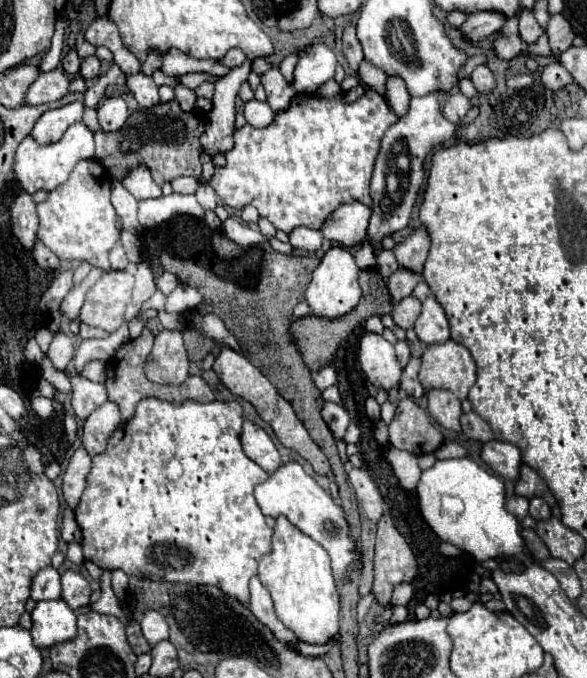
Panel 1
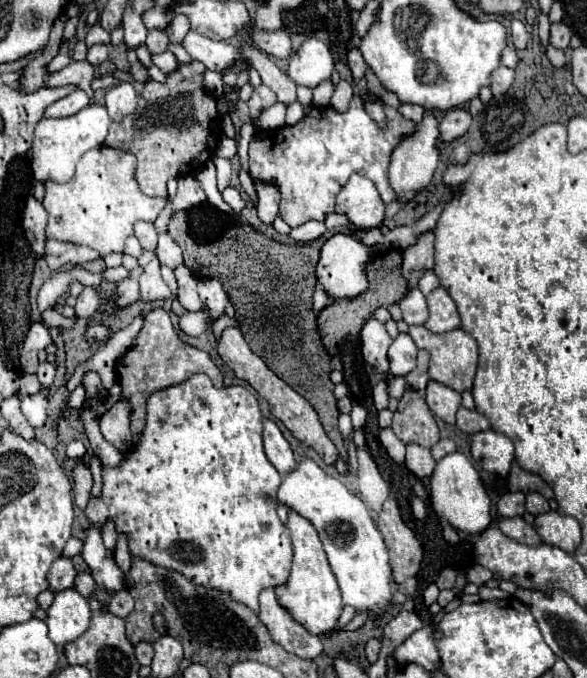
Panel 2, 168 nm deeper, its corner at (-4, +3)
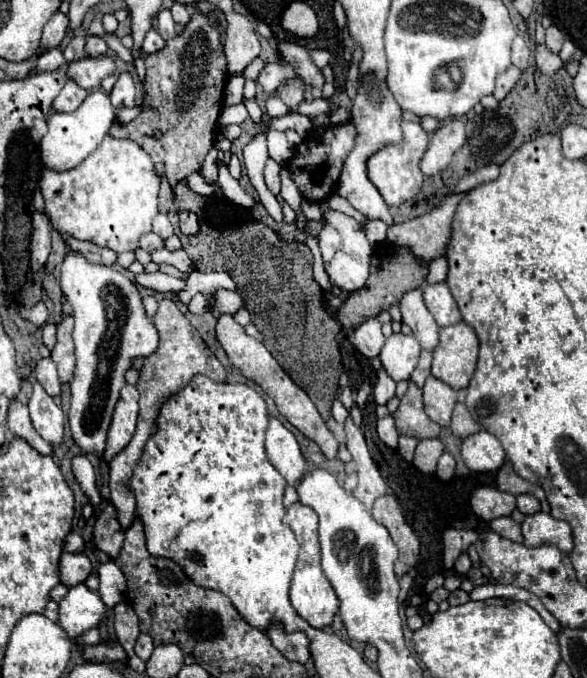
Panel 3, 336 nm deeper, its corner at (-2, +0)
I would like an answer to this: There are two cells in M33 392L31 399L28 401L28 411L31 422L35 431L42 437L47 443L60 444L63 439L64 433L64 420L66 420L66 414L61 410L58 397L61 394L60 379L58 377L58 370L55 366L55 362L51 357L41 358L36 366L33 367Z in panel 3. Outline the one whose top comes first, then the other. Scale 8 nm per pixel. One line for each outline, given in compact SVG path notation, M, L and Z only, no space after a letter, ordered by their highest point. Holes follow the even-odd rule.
M51 357L41 358L33 368L33 379L42 385L47 394L58 398L61 394L60 379L53 359Z
M33 380L32 387L28 411L33 427L47 443L60 444L64 437L66 414L61 410L58 399L47 394L39 382Z

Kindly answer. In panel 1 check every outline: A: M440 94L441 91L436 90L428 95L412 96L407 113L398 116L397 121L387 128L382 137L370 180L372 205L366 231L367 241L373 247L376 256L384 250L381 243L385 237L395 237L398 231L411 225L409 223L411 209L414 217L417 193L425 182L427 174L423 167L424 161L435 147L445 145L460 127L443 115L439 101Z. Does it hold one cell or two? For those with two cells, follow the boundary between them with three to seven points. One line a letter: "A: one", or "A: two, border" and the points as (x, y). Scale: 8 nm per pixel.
A: one

